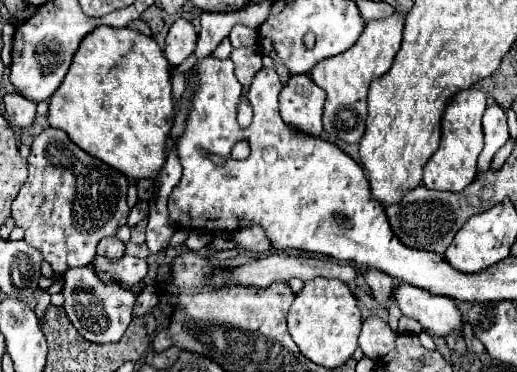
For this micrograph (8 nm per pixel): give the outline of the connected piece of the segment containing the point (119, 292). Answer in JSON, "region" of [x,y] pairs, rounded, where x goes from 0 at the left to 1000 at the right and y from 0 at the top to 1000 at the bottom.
{"region":[[[176,715],[164,720],[133,720],[122,742],[122,801],[126,801],[126,839],[149,892],[184,925],[207,925],[207,919],[230,919],[238,892],[246,887],[253,866],[253,833],[257,833],[257,785],[226,758],[199,758],[188,747]]]}

